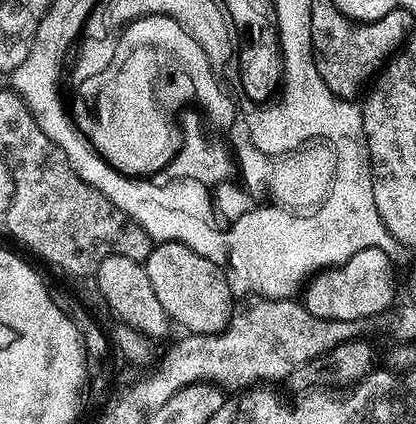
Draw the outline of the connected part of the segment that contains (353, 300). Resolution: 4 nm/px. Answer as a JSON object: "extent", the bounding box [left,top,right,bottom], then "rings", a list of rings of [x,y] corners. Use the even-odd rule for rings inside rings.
{"extent":[303,247,394,321],"rings":[[[372,247],[355,253],[339,267],[318,271],[309,280],[303,291],[303,302],[315,317],[355,321],[372,319],[394,306],[393,299],[393,262],[383,249]]]}

